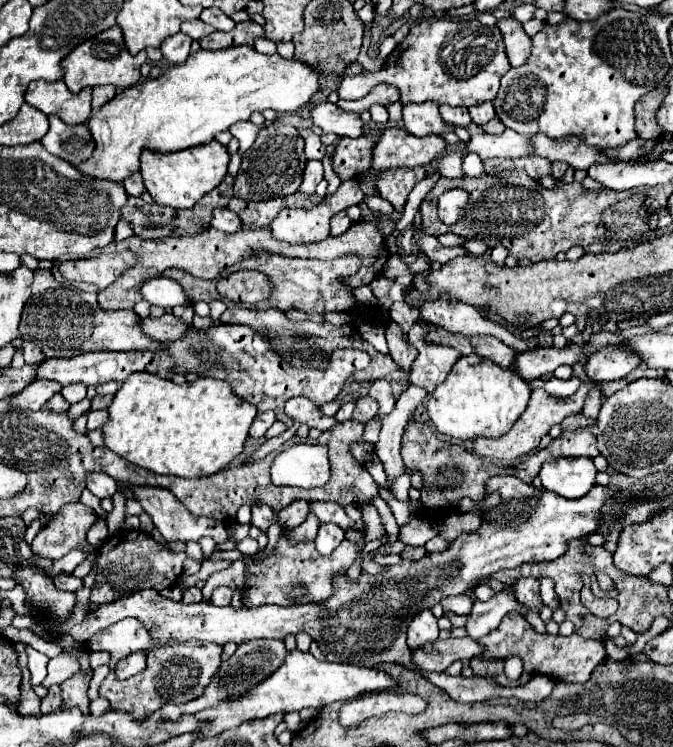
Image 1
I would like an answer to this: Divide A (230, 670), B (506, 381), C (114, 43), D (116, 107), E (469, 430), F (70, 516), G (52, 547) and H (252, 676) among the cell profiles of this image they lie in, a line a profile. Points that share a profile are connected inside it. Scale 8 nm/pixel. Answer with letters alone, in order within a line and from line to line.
A H
B E
C
D
F G

